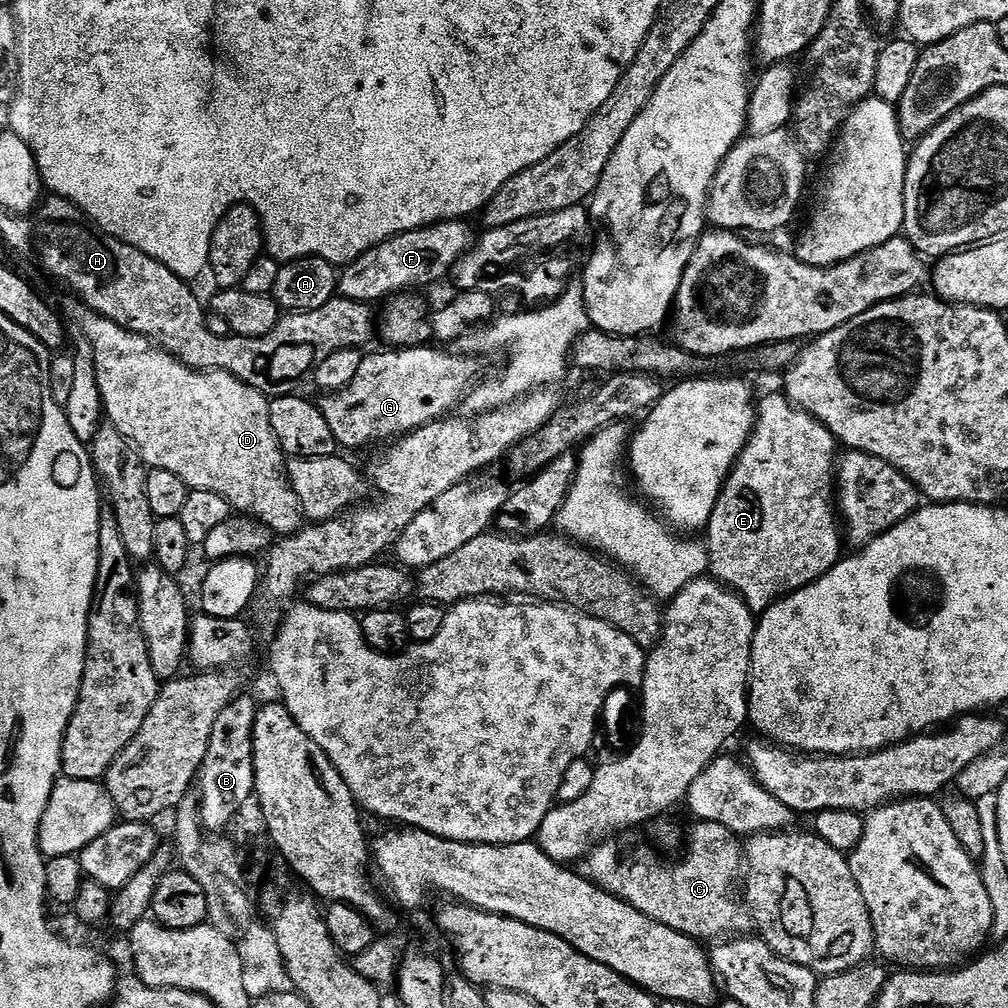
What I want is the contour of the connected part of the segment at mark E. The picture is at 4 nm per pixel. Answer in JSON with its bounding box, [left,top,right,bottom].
[706,391,842,614]

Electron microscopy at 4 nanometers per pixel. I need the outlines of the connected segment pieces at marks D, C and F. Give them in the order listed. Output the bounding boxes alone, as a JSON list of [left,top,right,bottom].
[[68,298,302,537],[586,820,753,942],[339,219,474,305]]

